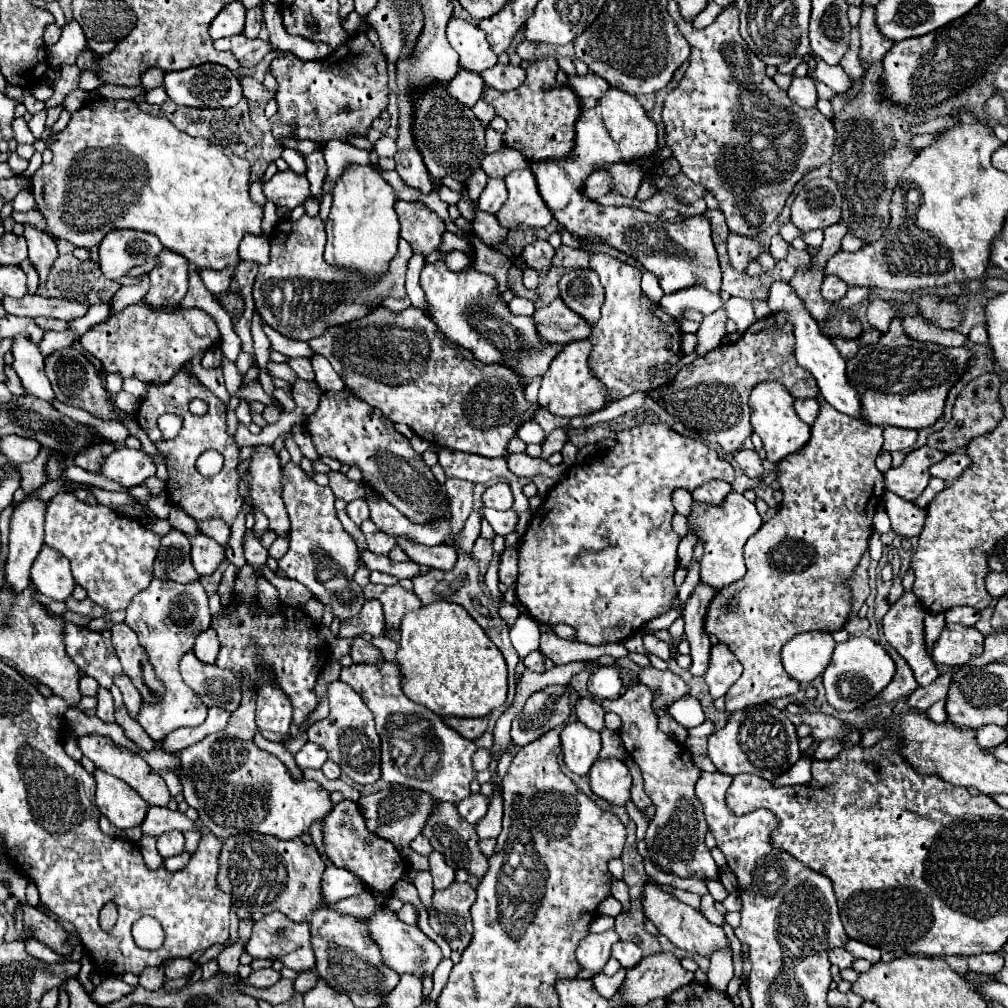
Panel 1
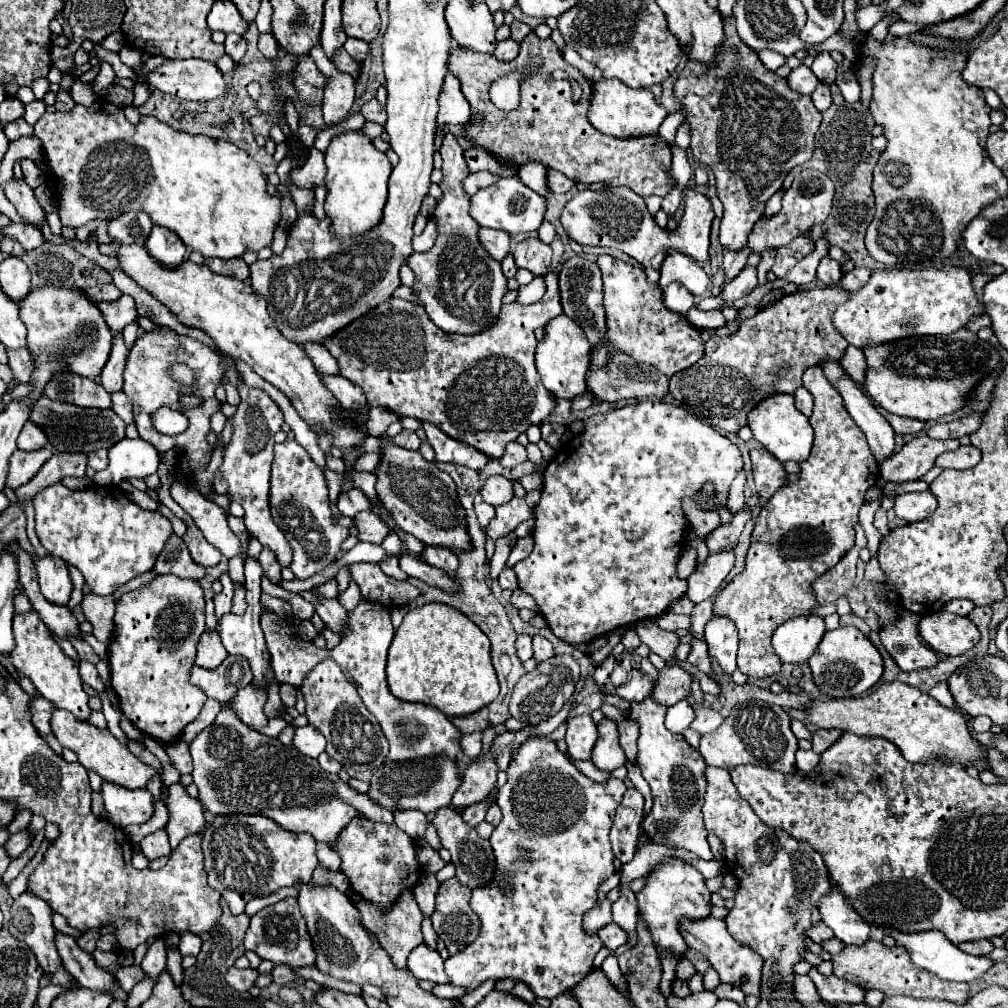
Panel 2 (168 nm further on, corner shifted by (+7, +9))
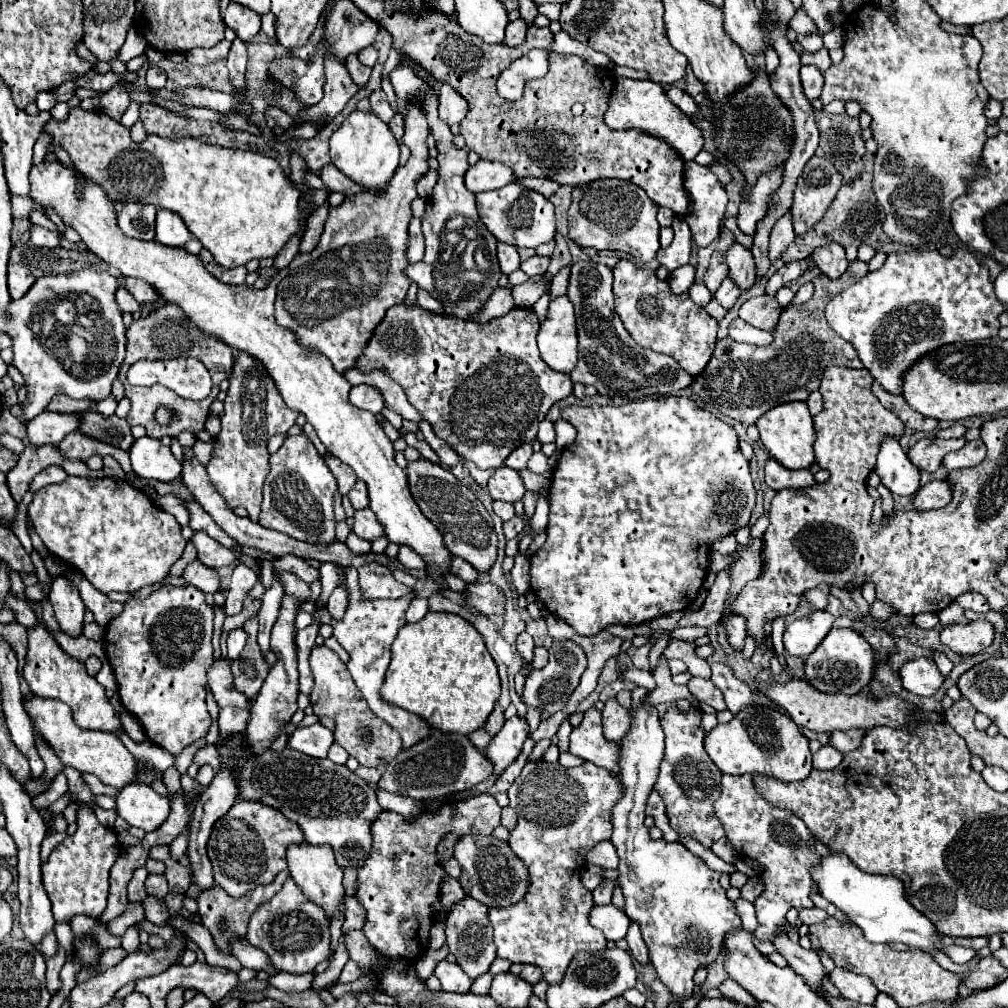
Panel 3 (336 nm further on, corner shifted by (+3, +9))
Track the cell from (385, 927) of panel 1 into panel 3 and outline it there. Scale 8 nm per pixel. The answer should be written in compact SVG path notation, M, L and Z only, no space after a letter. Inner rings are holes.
M445 959L445 961L439 961L439 963L435 965L433 975L441 981L443 991L467 993L469 987L471 987L471 977L469 977L457 963L449 963L447 959Z

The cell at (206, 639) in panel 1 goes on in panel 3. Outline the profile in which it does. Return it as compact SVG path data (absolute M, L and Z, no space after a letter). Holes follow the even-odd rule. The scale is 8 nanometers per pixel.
M225 657L213 659L211 667L207 669L207 681L209 681L209 689L219 707L225 707L225 705L245 707L247 705L247 697L231 687L233 677L231 677L229 661Z

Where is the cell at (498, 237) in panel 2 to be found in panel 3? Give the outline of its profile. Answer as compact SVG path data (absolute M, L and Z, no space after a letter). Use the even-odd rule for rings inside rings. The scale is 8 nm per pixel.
M497 243L497 257L499 257L499 265L501 265L501 271L505 275L513 273L519 269L519 253L517 253L517 247L515 245L509 245L509 243Z

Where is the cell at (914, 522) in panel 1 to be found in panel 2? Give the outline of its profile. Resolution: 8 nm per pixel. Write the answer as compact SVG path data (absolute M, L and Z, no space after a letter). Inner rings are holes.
M929 489L923 493L903 493L897 495L893 509L897 517L905 519L907 523L913 523L913 521L927 519L937 509L937 499Z

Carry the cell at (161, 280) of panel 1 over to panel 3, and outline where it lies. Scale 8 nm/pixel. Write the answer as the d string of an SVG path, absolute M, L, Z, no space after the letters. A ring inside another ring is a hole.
M157 211L157 235L155 241L161 245L185 245L191 239L189 229L173 211Z

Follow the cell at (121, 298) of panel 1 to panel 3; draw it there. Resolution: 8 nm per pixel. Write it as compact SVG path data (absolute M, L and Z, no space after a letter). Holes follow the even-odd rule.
M123 287L117 291L117 305L121 311L139 311L141 309L137 307L137 301Z

